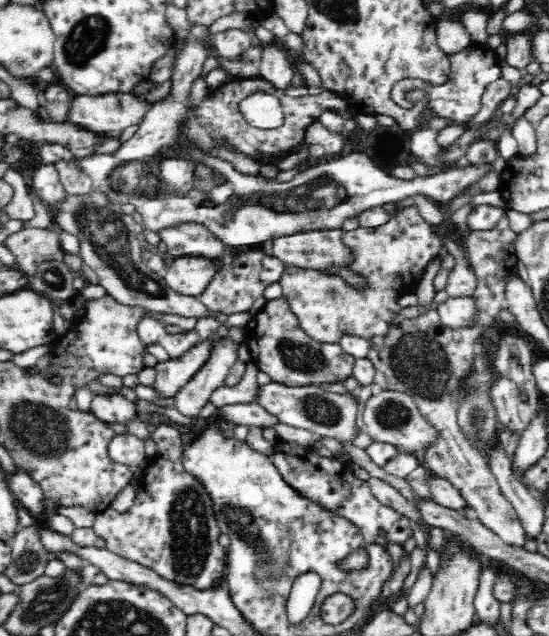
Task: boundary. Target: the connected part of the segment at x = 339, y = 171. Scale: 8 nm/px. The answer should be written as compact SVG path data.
M191 39L175 57L174 71L170 78L172 90L163 100L150 104L150 110L144 115L138 124L138 130L129 140L121 143L120 148L113 154L95 152L84 158L70 159L71 164L74 164L79 172L90 178L93 189L106 195L108 201L118 205L134 204L136 212L142 216L143 228L160 233L161 230L170 229L176 225L198 223L206 225L207 229L226 244L246 248L260 247L270 238L275 239L310 230L341 228L344 221L354 219L368 209L396 203L415 194L424 194L435 203L446 202L457 194L461 195L493 168L493 165L474 167L469 164L465 167L453 167L431 176L415 175L414 178L399 179L379 169L366 153L360 151L323 164L312 163L306 170L286 182L278 178L268 180L259 174L244 174L227 160L197 146L197 143L185 134L185 124L189 121L191 89L194 82L201 77L202 66L208 55L209 51L200 40Z

